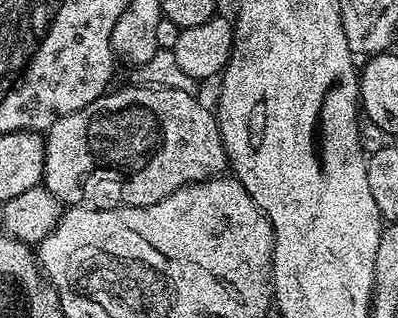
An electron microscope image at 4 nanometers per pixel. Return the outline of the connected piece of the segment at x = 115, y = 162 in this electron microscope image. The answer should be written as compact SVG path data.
M127 84L127 89L115 88L97 97L88 107L80 107L80 111L72 111L72 115L64 115L51 129L45 130L44 140L46 142L46 154L44 155L44 171L42 172L41 184L56 199L66 207L77 207L80 209L120 209L124 205L154 205L160 199L172 195L180 187L191 185L197 181L207 181L210 177L225 174L228 169L226 159L226 148L220 135L217 116L210 113L197 101L197 96L188 91L155 88L149 85Z

